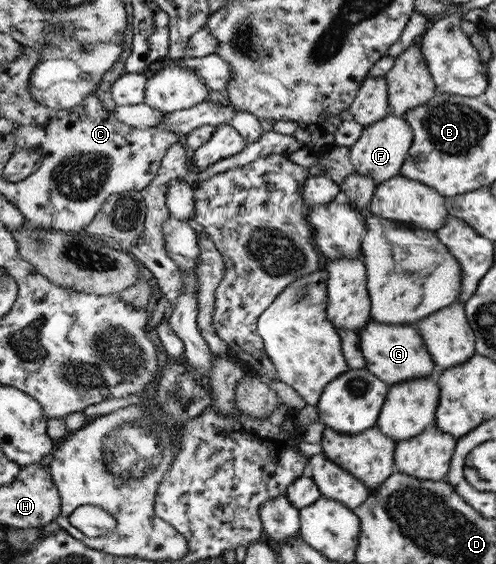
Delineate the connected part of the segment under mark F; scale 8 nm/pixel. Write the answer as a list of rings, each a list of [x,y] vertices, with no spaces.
[[[388,114],[382,120],[369,124],[360,138],[349,147],[349,155],[357,173],[373,178],[377,184],[402,174],[404,159],[414,142],[413,128],[405,118]]]

